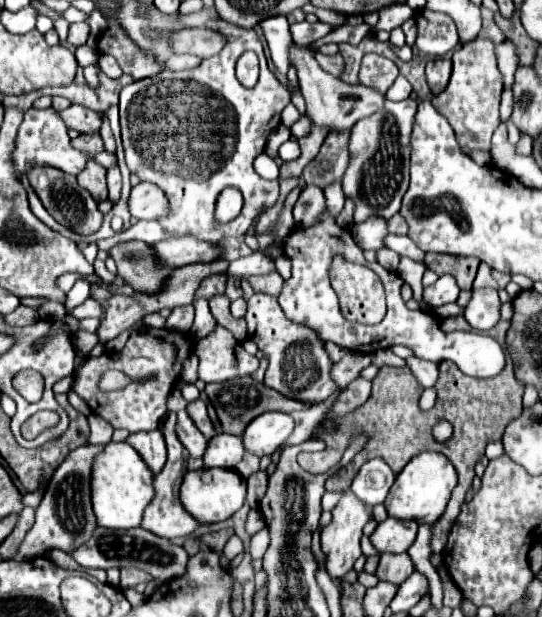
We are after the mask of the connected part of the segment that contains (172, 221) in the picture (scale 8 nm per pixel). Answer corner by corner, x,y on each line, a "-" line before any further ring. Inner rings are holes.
222,18
208,20
204,24
206,30
218,32
226,38
226,46
220,54
202,60
200,66
188,70
190,82
176,82
178,86
172,86
172,82
154,82
154,76
136,80
122,88
120,92
120,126
122,126
122,142
126,152
126,164
132,174
136,174
142,182
156,184
168,198
168,214
158,218
160,226
172,234
172,236
194,236
198,240
218,244
222,238
238,238
244,236
250,228
252,218
260,208
270,208
278,200
278,182
262,180
256,172
252,162
258,154
264,152
266,136
274,126
280,124
280,114
284,106
290,102
288,90
276,80
276,76
268,70
266,58
262,52
262,42
258,34
250,28
234,26
-
252,50
260,58
260,78
254,88
244,88
238,78
234,76
234,64
240,58
242,52
-
234,186
244,196
244,208
242,212
226,226
214,226
212,214
214,214
214,202
218,194
226,188

